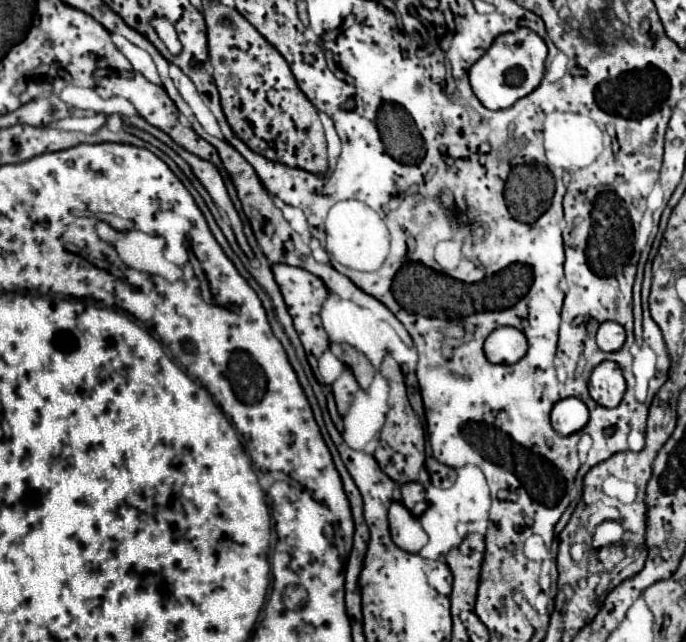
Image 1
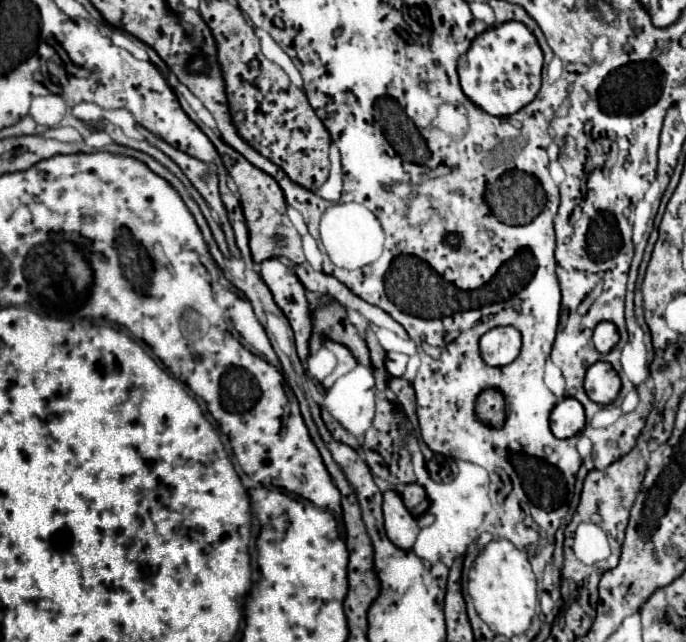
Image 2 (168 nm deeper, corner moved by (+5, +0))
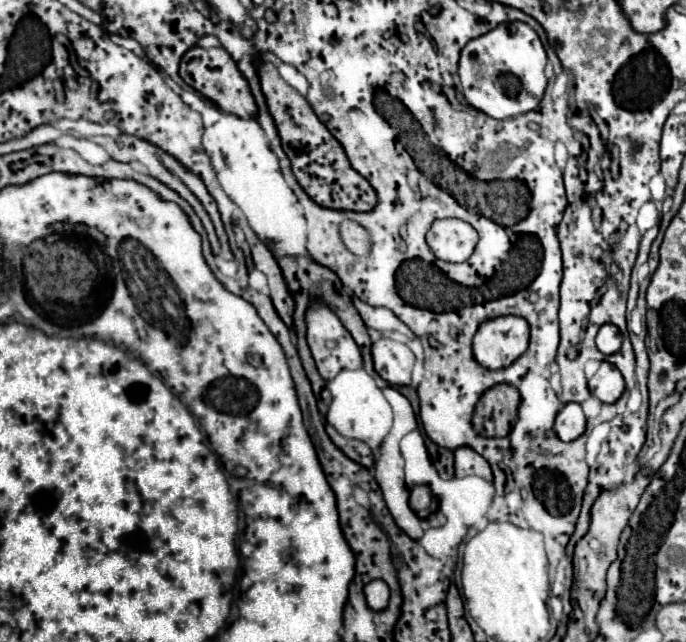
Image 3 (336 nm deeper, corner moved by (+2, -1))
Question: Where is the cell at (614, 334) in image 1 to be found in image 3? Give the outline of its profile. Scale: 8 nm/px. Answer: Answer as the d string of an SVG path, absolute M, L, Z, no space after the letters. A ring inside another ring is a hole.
M604 324L600 330L598 330L598 336L596 336L596 346L602 354L616 354L620 350L620 344L622 344L622 338L620 338L620 332L614 324Z

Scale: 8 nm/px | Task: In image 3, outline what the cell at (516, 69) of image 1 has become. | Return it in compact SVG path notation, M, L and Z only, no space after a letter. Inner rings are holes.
M504 22L500 26L496 26L494 30L490 30L488 34L482 34L474 40L470 40L462 54L460 54L460 68L458 68L458 76L462 82L462 92L466 102L488 114L490 118L508 118L520 112L530 112L534 110L546 90L546 76L544 76L544 66L546 66L546 50L538 38L538 34L528 28L528 24L524 22Z

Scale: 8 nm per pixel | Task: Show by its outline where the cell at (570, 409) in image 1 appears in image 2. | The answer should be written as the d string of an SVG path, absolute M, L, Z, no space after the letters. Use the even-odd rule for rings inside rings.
M565 397L561 403L555 405L551 413L551 431L557 439L573 437L581 433L583 427L585 427L585 411L577 399Z

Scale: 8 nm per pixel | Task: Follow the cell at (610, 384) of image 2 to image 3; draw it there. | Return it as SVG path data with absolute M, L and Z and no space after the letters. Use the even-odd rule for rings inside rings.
M602 362L598 372L588 380L588 388L590 388L592 396L596 396L600 402L612 404L624 392L624 378L614 364Z

